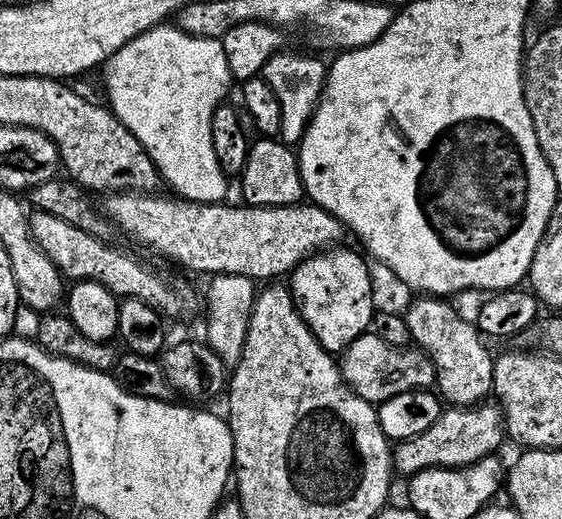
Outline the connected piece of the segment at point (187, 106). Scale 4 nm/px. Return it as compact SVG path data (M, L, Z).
M171 24L156 26L118 50L105 64L106 70L110 109L125 124L125 128L137 136L159 170L160 179L175 189L172 191L226 188L229 176L221 168L217 152L213 152L213 116L217 108L224 105L226 98L223 97L233 87L229 60L220 39L189 36Z

